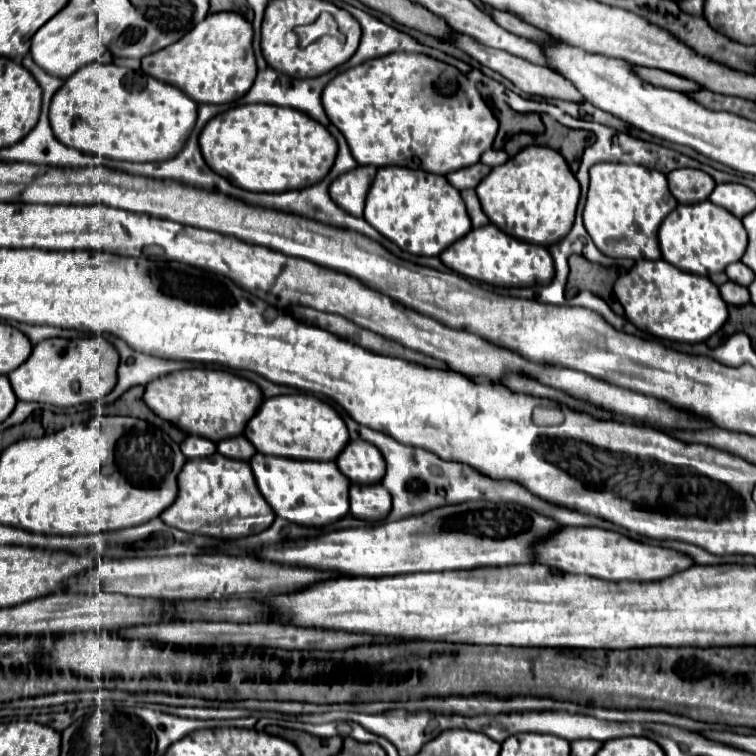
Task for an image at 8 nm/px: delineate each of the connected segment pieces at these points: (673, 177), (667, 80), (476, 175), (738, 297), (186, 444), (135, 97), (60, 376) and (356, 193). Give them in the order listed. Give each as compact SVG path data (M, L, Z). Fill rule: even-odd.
M680 168L668 174L668 186L680 204L696 204L712 194L716 182L702 170Z
M636 66L636 72L640 74L640 78L644 78L644 82L648 82L652 86L660 86L660 88L668 88L668 90L678 90L678 92L700 90L700 86L696 82L690 82L686 78L678 78L676 74L670 74L670 72L664 72L664 70Z
M478 162L476 166L468 166L462 170L456 170L452 174L448 174L448 182L456 188L456 190L466 190L466 188L476 188L480 184L480 180L490 172L490 166L484 166L482 162Z
M726 282L720 286L720 294L722 298L728 302L728 304L734 304L734 306L744 306L750 302L750 294L748 294L748 288L740 286L740 284L734 284L734 282Z
M186 436L186 440L180 444L180 448L186 458L202 458L202 456L216 452L216 444L208 438L200 438L200 436Z
M92 62L72 74L54 94L50 126L54 136L70 148L110 160L160 162L174 158L196 124L198 104L176 86L132 72L116 64Z
M104 336L78 338L74 344L62 338L42 340L34 346L30 358L8 374L18 400L46 402L54 406L76 406L104 398L116 386L120 356Z
M356 166L354 170L338 176L330 186L332 200L344 212L360 218L364 212L364 200L374 176L376 176L376 168L372 166Z

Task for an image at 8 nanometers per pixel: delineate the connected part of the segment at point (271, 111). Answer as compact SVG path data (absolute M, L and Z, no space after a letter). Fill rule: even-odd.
M268 104L234 106L214 116L200 134L200 148L214 172L250 192L308 188L330 172L338 152L334 136L320 122L300 110Z

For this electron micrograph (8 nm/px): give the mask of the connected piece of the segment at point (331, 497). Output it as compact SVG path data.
M256 454L252 456L250 466L262 496L280 518L302 526L326 526L348 514L350 482L340 474L334 462L296 462L290 458Z

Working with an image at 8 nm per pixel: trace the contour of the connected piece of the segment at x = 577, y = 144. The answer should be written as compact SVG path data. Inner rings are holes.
M544 114L544 124L546 124L546 132L538 134L538 136L530 136L530 134L518 134L512 138L512 146L508 142L508 152L510 156L514 156L518 150L522 150L524 146L530 144L538 144L538 146L548 146L552 150L558 150L572 172L578 170L580 158L584 148L588 146L588 132L584 130L570 130L566 126L562 126L560 122L556 122L554 118L550 118L548 114Z

